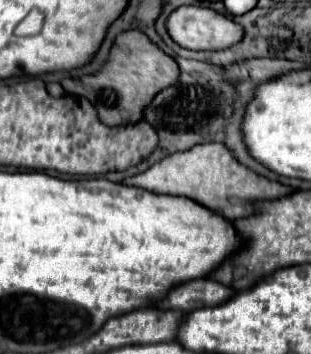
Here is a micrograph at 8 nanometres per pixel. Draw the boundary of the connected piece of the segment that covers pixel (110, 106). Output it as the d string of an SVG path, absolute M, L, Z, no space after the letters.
M127 30L121 32L109 52L109 60L101 66L97 74L81 78L63 78L61 84L65 92L85 96L97 110L97 116L107 126L129 124L141 118L143 104L155 96L157 90L177 82L177 64L171 56L161 52L143 32Z

